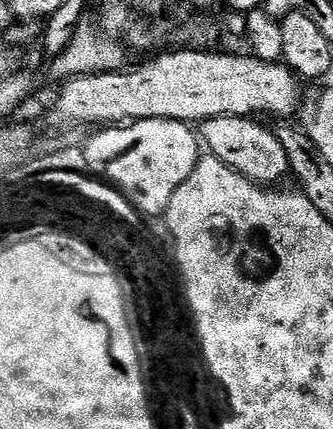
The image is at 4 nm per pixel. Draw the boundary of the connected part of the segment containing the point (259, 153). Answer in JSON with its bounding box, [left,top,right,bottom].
[197,117,290,187]

